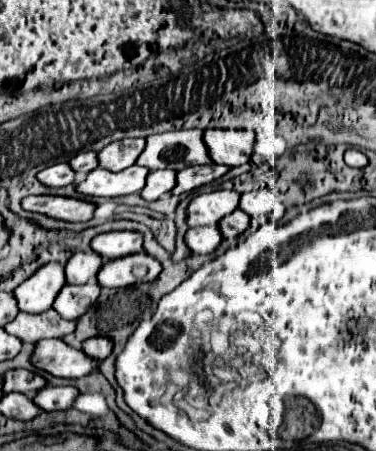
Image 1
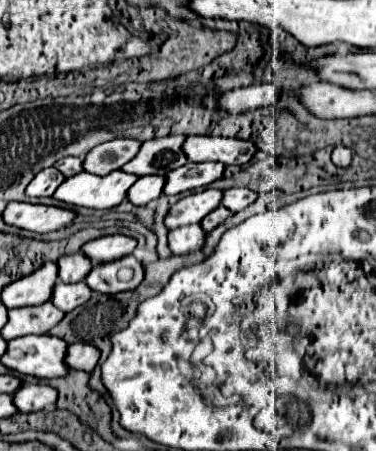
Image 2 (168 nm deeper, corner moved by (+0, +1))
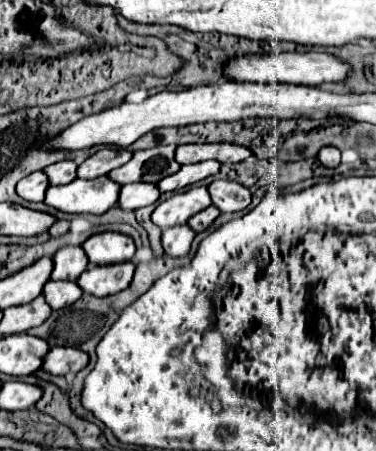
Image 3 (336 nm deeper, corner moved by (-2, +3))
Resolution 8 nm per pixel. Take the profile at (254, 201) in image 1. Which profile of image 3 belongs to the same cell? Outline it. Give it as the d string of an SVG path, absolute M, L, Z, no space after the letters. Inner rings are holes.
M213 181L209 187L213 205L221 211L243 211L251 203L251 191L233 181Z

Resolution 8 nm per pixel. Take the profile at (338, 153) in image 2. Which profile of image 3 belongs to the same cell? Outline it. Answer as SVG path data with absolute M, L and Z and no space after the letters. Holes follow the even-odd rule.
M323 147L319 151L319 161L325 167L337 167L341 163L341 151L337 147Z

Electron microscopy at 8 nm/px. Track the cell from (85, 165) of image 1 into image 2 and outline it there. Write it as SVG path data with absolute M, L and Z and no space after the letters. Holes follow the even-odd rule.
M63 157L53 165L57 171L61 171L65 177L73 177L83 171L83 161L79 157Z

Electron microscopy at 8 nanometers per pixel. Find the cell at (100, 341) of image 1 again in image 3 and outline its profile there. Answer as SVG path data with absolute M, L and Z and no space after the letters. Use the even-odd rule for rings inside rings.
M53 347L45 361L43 369L51 375L65 375L65 373L77 373L89 363L89 355L75 347Z

